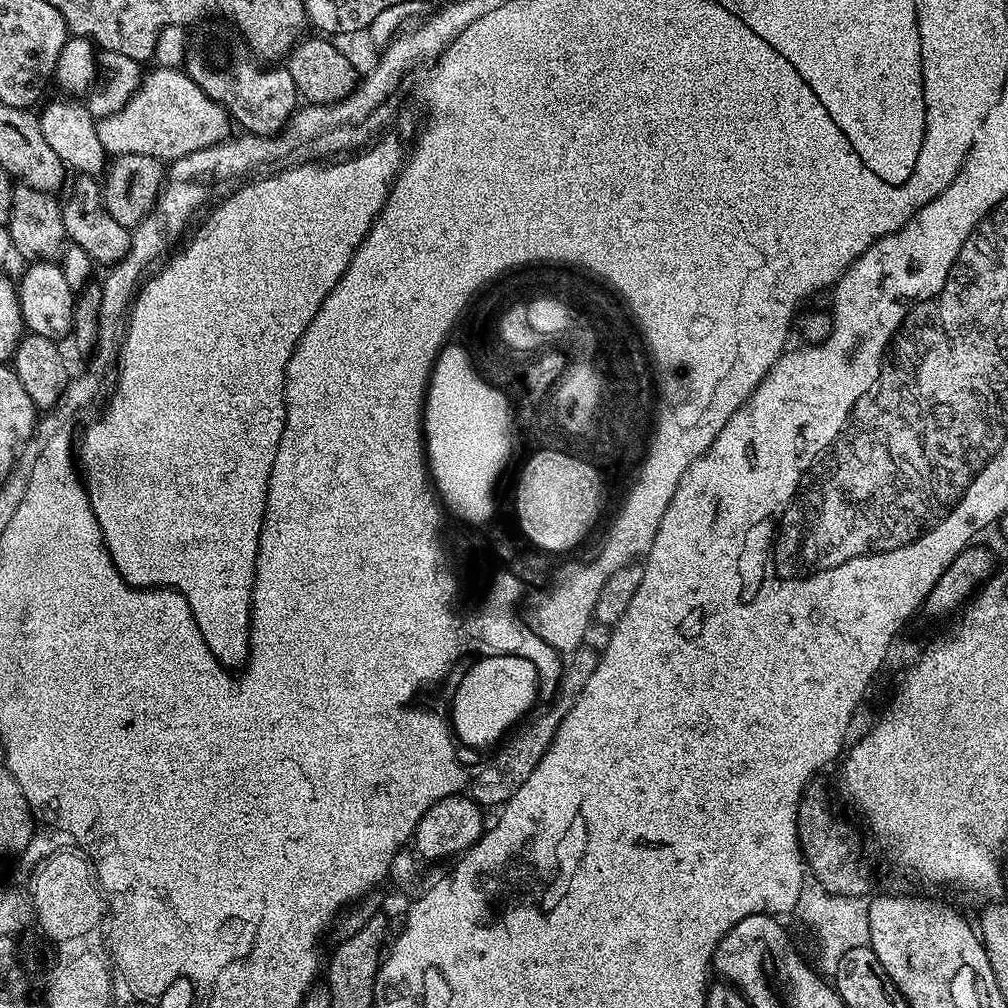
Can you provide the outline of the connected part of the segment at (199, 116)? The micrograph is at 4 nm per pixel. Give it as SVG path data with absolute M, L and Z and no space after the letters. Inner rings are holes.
M159 66L153 67L153 69L153 72L145 71L143 73L138 90L132 95L130 102L126 102L126 106L122 110L118 110L109 116L99 117L99 119L96 120L98 139L102 142L102 146L108 154L111 154L113 157L118 157L127 152L130 154L146 154L147 156L153 156L155 160L161 162L171 162L174 160L181 160L186 154L190 154L194 150L209 148L210 146L220 144L222 141L229 139L230 133L233 131L231 128L234 128L234 124L228 115L228 111L225 110L224 105L214 102L214 98L210 98L206 95L188 76L187 71L181 70L180 68L164 68Z

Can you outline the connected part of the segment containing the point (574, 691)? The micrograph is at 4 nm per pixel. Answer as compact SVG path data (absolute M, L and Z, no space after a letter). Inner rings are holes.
M581 646L567 657L564 673L560 676L560 685L552 701L543 706L536 706L518 724L514 731L493 751L492 761L473 775L470 780L470 795L485 810L499 809L512 797L514 790L534 774L534 766L542 762L542 754L554 742L554 734L558 734L558 726L562 726L562 718L570 714L570 706L578 702L578 694L582 694L582 686L590 682L590 674L594 674L594 666L598 663L597 649ZM544 707L544 708L541 708Z

